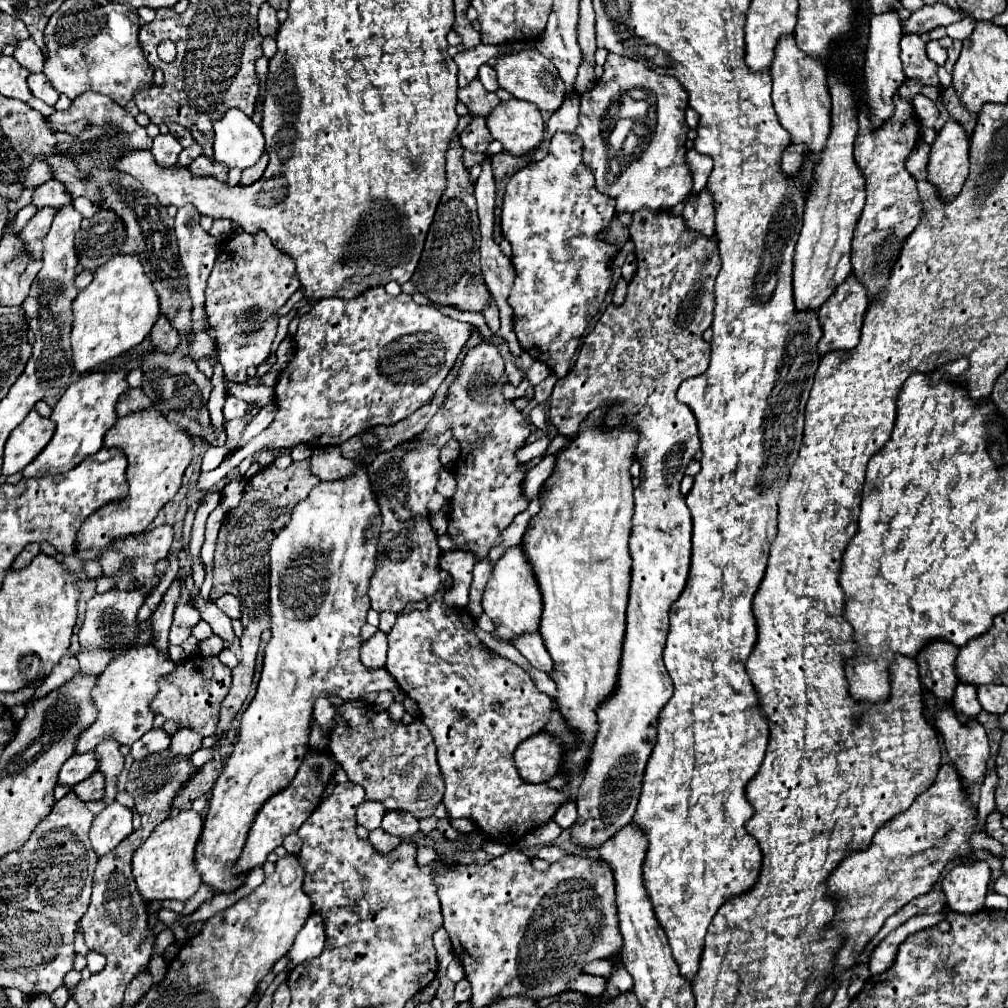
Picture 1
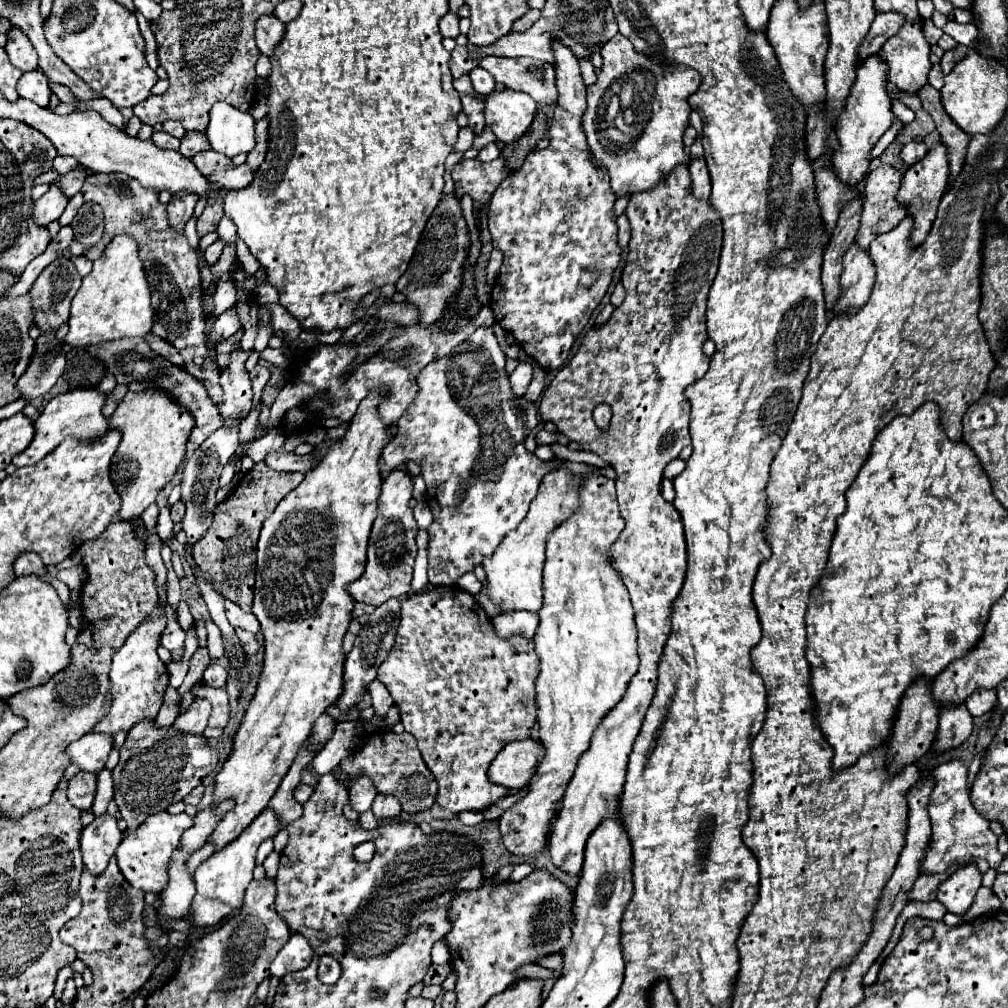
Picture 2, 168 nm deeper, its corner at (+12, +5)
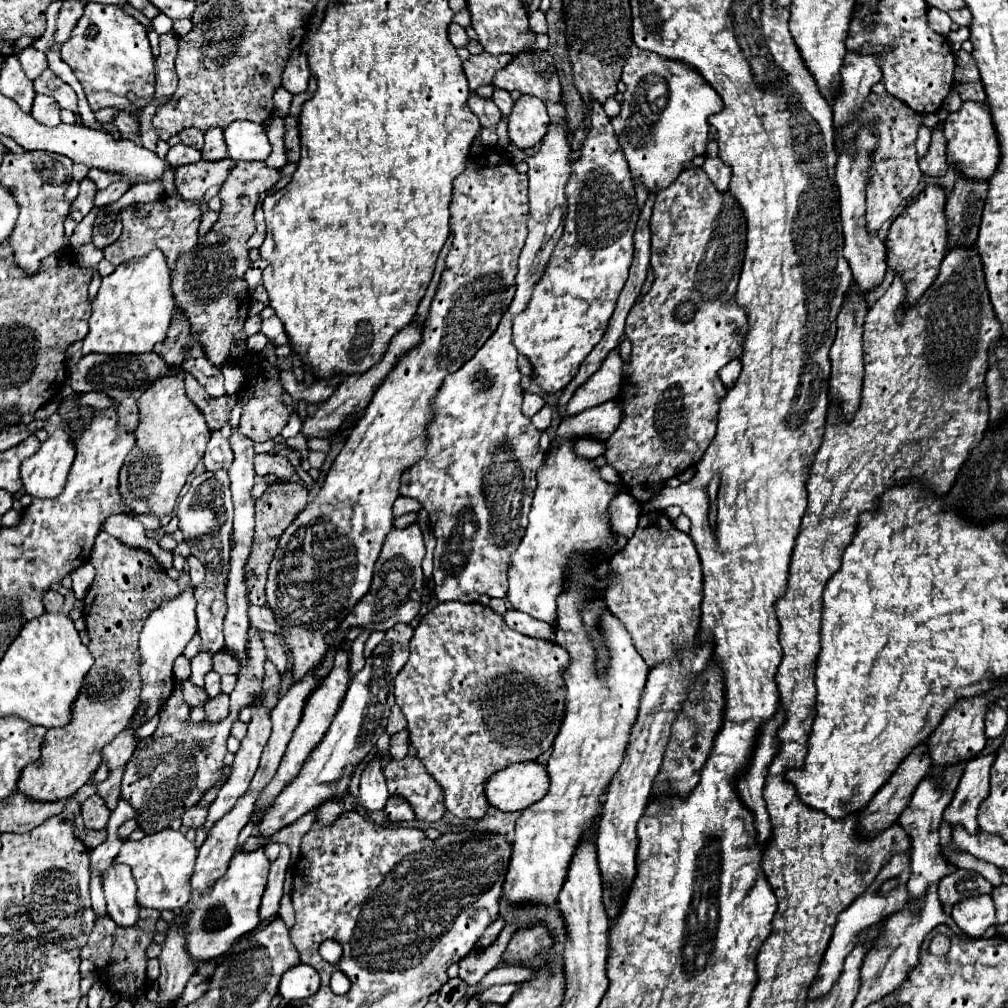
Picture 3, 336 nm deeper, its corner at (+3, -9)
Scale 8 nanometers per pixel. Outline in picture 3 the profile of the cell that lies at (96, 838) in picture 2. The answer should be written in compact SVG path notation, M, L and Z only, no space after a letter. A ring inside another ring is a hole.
M111 862L103 876L103 890L107 900L107 912L119 926L135 924L139 904L135 900L135 880L127 864Z

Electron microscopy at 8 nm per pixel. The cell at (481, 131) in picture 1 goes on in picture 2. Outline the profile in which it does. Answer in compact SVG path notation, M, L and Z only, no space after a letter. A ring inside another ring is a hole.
M462 94L462 106L464 114L468 116L468 126L480 134L484 130L484 100L474 94Z

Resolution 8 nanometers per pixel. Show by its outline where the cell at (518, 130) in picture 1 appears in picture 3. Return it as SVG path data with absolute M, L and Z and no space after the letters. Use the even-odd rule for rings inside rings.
M521 96L507 118L509 140L521 150L527 150L543 140L549 128L549 114L541 100L533 96Z

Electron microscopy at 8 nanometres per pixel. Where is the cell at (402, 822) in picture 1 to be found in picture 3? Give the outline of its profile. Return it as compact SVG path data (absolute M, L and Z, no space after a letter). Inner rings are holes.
M389 796L383 814L387 822L409 822L415 818L409 804L405 804L405 800L399 800L399 796Z

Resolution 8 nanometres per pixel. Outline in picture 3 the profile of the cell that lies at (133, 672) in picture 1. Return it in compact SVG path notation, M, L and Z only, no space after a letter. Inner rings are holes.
M187 586L177 600L169 600L161 604L157 610L149 614L145 620L145 626L141 630L139 638L139 676L141 676L141 702L139 708L131 720L129 728L137 728L143 722L149 722L153 716L157 716L163 708L163 704L169 700L175 676L173 676L173 660L185 650L187 642L193 638L197 630L195 620L195 598L193 598L193 586Z

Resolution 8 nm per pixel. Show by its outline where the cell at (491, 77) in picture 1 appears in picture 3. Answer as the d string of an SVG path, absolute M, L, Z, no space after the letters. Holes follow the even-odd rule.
M495 88L491 98L493 98L495 106L501 110L501 114L503 114L503 116L509 116L509 112L511 112L511 108L513 108L513 100L511 100L509 92L507 92L507 90L501 90L501 88Z

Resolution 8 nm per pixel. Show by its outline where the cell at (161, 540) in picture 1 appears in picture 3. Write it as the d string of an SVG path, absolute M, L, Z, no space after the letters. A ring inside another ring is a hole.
M101 532L93 546L93 566L95 566L95 578L93 584L85 596L85 608L83 616L87 622L89 632L89 652L95 658L95 664L91 672L83 680L83 688L79 690L79 696L75 698L71 706L71 720L69 724L61 728L49 728L45 734L45 742L41 746L41 758L29 766L23 768L19 780L17 780L17 794L35 800L35 802L65 802L69 796L73 796L83 784L89 782L91 774L97 770L101 762L101 748L109 744L121 730L129 726L129 720L137 708L141 680L137 676L137 640L139 632L153 608L157 608L163 602L169 602L181 594L175 580L167 576L167 572L153 560L151 554L143 550L135 550L119 542L107 532Z

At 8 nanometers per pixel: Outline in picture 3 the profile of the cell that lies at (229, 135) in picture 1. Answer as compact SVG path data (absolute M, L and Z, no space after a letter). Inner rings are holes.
M235 120L225 128L227 154L231 160L265 160L271 152L271 144L261 124Z

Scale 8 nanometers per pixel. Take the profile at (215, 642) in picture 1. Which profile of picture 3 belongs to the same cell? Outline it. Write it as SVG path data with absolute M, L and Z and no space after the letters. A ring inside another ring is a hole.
M213 670L205 676L205 690L207 690L207 694L209 694L211 698L213 698L213 696L217 696L217 694L221 692L219 680L221 680L221 676L219 676L217 672L213 672Z

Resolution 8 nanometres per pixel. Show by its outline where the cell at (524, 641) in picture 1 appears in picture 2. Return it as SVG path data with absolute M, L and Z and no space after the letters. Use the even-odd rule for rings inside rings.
M504 610L504 612L498 612L492 618L492 622L500 638L508 638L512 634L524 634L526 638L532 638L536 634L536 626L540 618L538 614L532 614L526 610Z

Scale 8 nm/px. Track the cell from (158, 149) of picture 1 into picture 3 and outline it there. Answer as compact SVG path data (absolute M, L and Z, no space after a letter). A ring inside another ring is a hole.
M175 144L167 152L167 160L169 160L169 164L173 164L173 168L177 168L177 166L183 166L183 164L199 162L201 160L201 152L191 148L191 146L185 146L185 144Z

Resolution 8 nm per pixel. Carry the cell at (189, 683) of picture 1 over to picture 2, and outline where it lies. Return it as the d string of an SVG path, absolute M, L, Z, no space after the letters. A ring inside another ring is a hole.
M196 684L192 688L192 692L196 694L196 698L206 698L212 704L212 716L208 720L208 726L218 726L218 728L226 728L226 724L230 722L230 696L224 690L218 688L210 688L206 684Z

